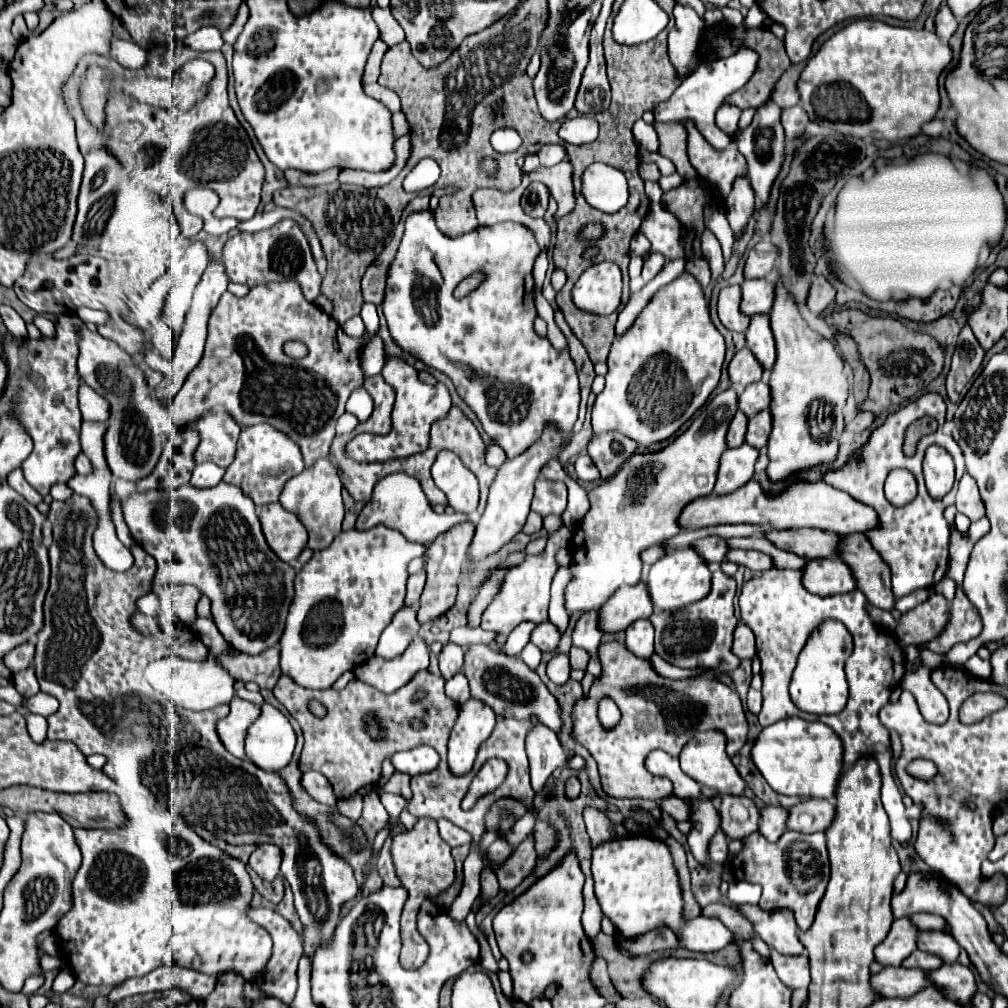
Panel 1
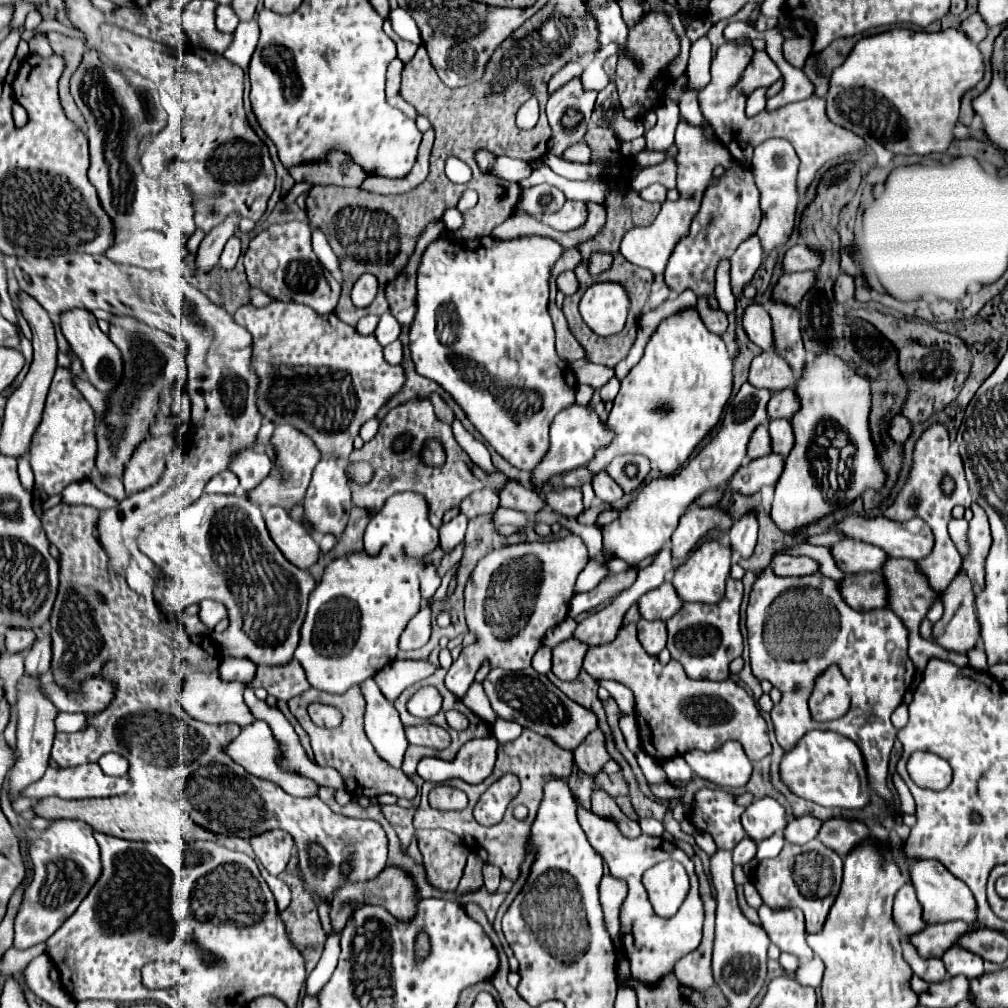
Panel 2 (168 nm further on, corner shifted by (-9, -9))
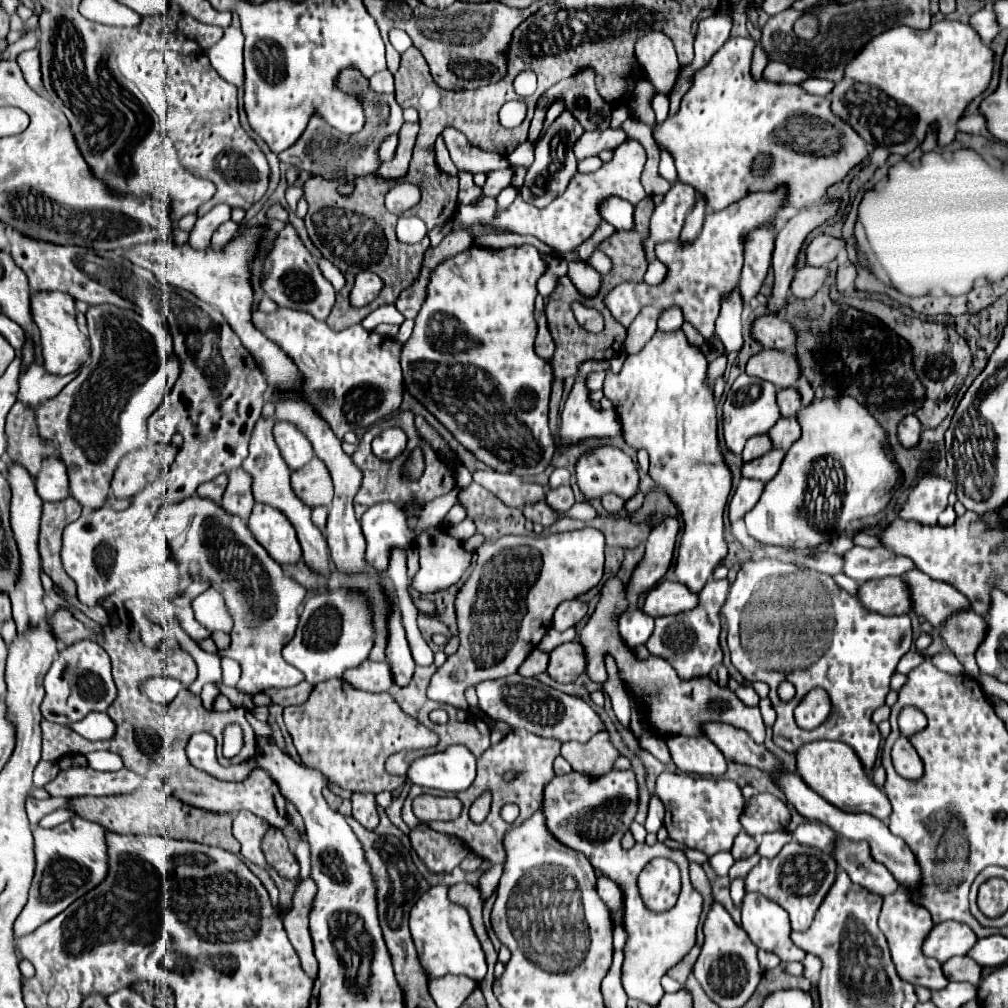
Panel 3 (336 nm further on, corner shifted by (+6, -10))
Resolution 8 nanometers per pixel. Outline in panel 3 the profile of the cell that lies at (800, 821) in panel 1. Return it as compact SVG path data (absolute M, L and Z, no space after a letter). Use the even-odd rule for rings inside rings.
M841 838L841 842L837 842L833 848L833 854L839 868L845 870L855 884L867 888L869 892L887 896L899 890L899 882L883 864L877 864L871 858L869 846L865 842L849 842Z

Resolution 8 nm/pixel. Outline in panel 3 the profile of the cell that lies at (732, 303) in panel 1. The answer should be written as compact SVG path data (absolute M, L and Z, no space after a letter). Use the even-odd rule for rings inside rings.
M773 314L755 320L753 336L765 348L777 348L777 350L793 348L797 342L797 330L789 322L781 320L779 316L773 316Z

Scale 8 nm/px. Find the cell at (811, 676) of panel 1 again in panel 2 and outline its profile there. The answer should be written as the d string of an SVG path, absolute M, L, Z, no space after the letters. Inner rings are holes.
M830 665L814 679L814 689L808 699L814 721L834 721L850 709L850 685L838 665Z

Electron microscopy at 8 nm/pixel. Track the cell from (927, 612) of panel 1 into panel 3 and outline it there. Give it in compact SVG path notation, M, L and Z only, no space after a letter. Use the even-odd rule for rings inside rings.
M973 610L955 614L953 622L947 620L943 630L943 640L947 648L959 658L965 672L971 676L977 676L977 664L975 664L975 652L985 640L987 634L987 622L977 616Z

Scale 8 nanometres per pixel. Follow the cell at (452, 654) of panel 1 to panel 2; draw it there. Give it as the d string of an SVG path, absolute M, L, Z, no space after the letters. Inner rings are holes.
M566 535L556 541L518 543L480 559L464 591L466 621L470 631L476 631L478 641L476 645L464 647L460 657L452 663L446 673L446 687L462 697L484 659L488 659L492 667L512 671L530 667L542 635L566 619L576 577L586 563L588 551L578 535Z

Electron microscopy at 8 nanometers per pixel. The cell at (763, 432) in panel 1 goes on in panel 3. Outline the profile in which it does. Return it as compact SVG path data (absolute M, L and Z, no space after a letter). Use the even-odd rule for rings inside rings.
M797 416L791 418L779 418L773 430L769 430L769 436L773 438L773 446L781 450L789 450L789 446L801 438L801 426Z

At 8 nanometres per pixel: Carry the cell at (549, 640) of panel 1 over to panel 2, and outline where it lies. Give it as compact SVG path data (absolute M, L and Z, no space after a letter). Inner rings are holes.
M574 637L562 641L562 645L556 645L552 649L552 673L562 681L576 679L586 651L588 647L582 641L576 641Z

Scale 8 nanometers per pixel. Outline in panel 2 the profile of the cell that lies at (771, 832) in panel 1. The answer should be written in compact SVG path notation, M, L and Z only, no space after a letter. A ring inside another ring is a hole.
M810 815L796 817L784 827L784 839L786 839L786 843L804 845L816 837L820 825L822 825L822 821L816 817L810 817Z

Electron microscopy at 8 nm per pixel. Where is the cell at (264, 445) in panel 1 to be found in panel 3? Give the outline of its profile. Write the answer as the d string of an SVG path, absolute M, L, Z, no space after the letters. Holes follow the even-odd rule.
M275 422L273 434L281 456L285 458L291 470L305 466L315 456L311 442L305 438L305 434L301 434L301 430L293 422Z

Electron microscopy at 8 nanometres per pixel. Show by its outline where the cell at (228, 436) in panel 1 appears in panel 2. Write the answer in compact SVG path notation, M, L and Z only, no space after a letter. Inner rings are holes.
M240 449L234 453L228 469L240 479L244 491L254 489L270 471L270 457L266 453L256 453L254 449Z

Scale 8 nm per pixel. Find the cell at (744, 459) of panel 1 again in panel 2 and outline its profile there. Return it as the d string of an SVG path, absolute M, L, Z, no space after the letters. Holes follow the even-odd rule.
M770 453L766 457L760 459L752 459L746 465L742 465L732 481L726 485L726 489L720 489L716 493L704 493L698 499L698 505L718 505L726 495L732 493L740 493L740 495L754 495L756 491L760 491L760 487L764 485L774 485L782 473L782 465L784 465L784 457Z

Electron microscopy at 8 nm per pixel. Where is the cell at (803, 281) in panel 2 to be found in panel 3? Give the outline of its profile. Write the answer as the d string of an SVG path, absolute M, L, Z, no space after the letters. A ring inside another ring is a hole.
M805 266L805 268L797 270L797 274L795 274L795 278L791 282L791 294L795 298L813 298L817 294L817 290L825 284L827 278L829 278L829 270Z

